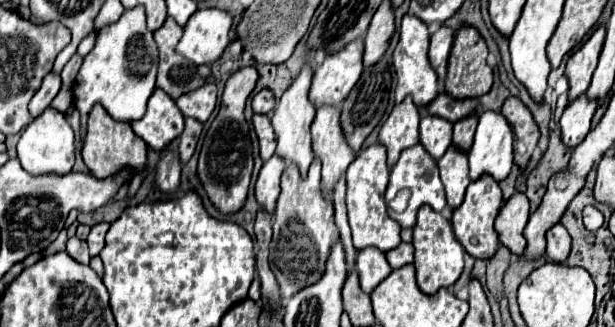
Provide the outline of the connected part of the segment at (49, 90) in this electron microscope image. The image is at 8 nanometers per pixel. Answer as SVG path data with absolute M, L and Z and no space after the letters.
M53 71L49 75L45 75L41 89L35 93L35 97L29 103L31 117L37 117L37 113L43 113L43 109L55 99L59 89L61 89L61 75L53 73Z

